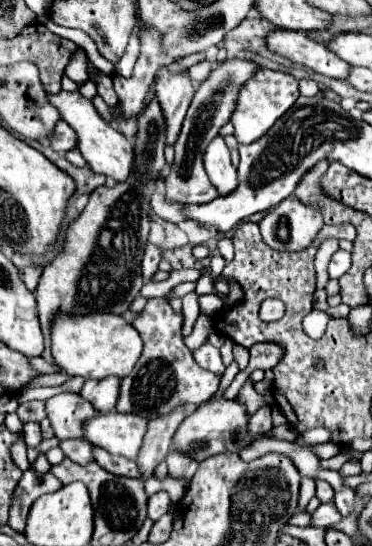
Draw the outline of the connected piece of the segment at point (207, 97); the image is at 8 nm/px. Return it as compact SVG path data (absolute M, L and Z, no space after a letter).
M227 59L225 63L215 63L211 75L207 81L203 81L191 101L191 107L187 111L187 117L183 121L183 129L175 141L175 159L169 167L169 175L165 177L165 197L169 203L209 203L213 201L219 193L217 187L209 181L203 169L203 153L213 139L213 135L219 135L219 127L229 121L229 115L233 113L235 101L237 101L237 91L253 71L259 67L251 61L241 61L241 59Z

